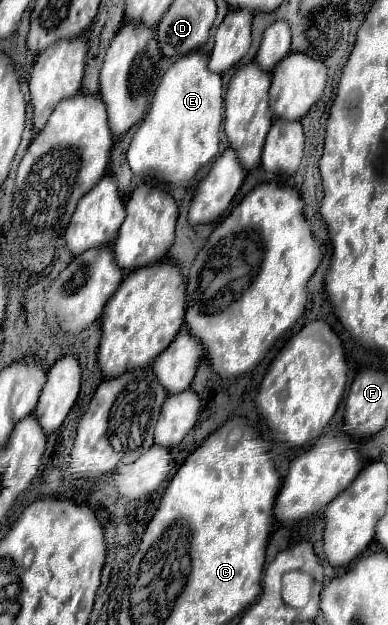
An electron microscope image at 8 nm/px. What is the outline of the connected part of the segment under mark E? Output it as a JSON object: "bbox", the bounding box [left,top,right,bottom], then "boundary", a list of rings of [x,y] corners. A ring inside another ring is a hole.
{"bbox":[126,51,224,185],"boundary":[[[192,51],[184,57],[180,57],[162,77],[150,109],[146,113],[146,117],[142,119],[142,123],[138,125],[132,143],[128,147],[126,159],[128,165],[132,169],[134,175],[150,175],[150,177],[158,177],[158,179],[166,179],[166,183],[172,185],[188,185],[196,171],[200,167],[204,167],[206,163],[210,163],[216,153],[218,153],[218,135],[220,135],[220,125],[222,125],[222,107],[224,107],[224,99],[222,99],[222,81],[218,73],[212,73],[208,69],[208,55],[206,53],[198,53]]]}

